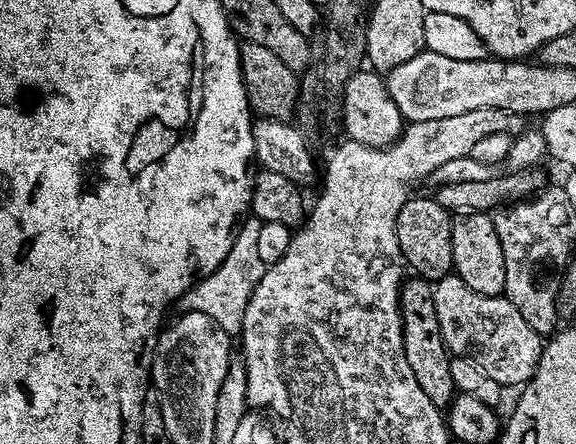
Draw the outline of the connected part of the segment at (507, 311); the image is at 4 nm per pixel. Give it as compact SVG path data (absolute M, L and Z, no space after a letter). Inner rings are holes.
M448 275L433 285L433 298L435 299L435 315L439 315L439 331L445 340L445 348L454 358L464 358L486 373L502 387L508 385L524 386L537 372L537 364L541 362L541 350L543 348L542 334L537 333L515 311L513 304L504 295L492 297L473 291L460 277Z

